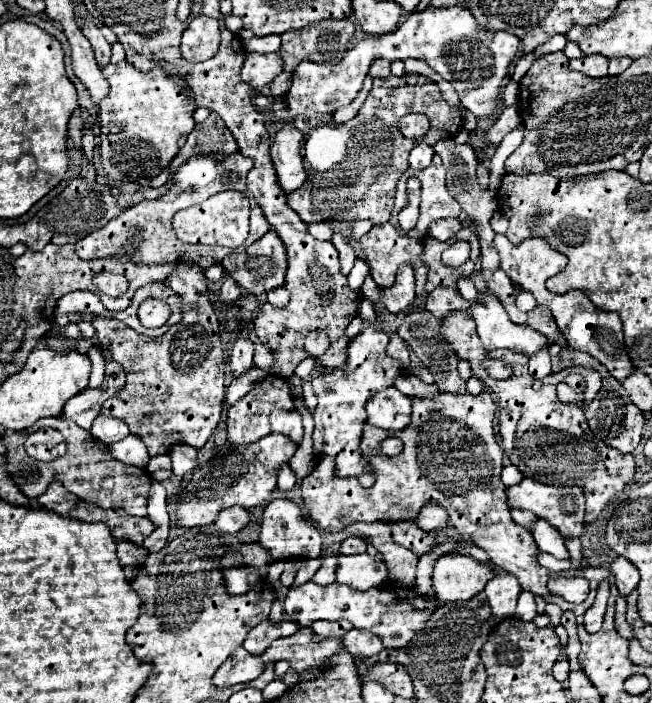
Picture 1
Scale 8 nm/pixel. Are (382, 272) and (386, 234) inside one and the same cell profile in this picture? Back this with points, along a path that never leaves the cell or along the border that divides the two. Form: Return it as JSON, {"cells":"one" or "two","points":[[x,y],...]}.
{"cells":"one","points":[[380,253]]}

